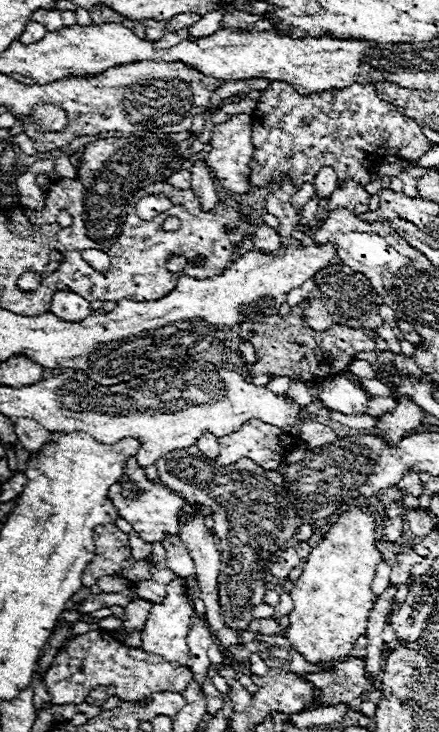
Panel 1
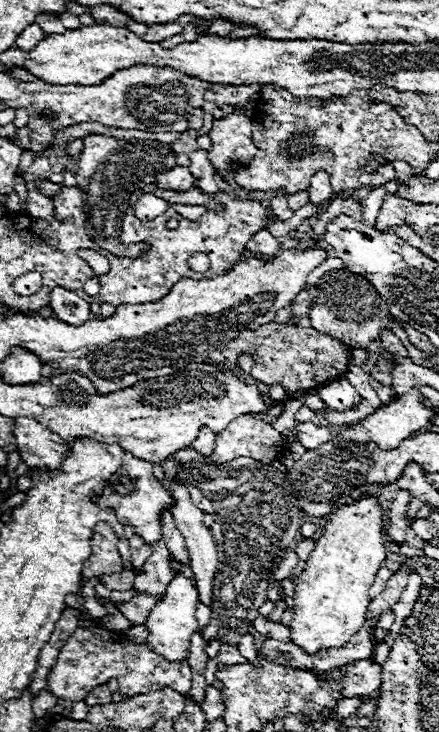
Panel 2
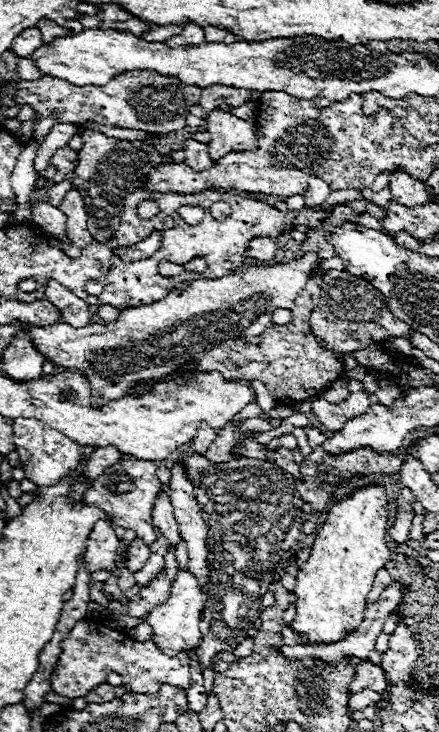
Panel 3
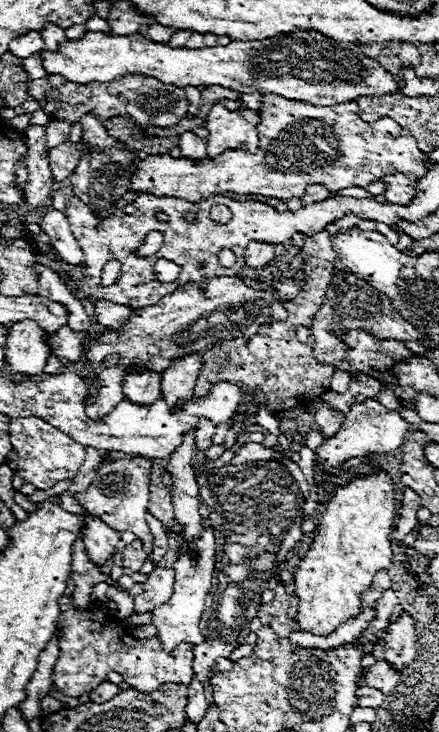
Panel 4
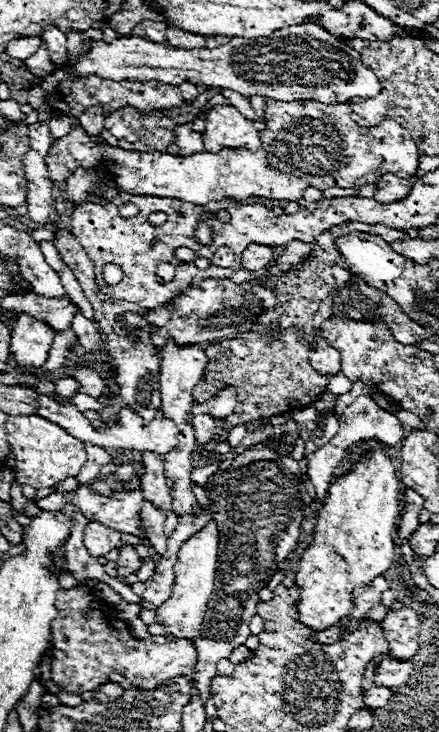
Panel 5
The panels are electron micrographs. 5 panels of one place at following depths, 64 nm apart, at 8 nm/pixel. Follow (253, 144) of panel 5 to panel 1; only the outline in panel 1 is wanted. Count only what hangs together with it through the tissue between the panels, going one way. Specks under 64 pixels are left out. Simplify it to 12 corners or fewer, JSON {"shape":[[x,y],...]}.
{"shape":[[250,116],[214,126],[206,156],[212,174],[236,194],[250,190]]}

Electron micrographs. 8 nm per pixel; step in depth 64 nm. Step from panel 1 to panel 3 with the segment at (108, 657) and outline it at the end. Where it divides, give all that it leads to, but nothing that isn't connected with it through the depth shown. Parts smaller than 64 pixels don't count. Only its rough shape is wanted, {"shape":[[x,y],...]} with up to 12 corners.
{"shape":[[82,618],[62,640],[54,692],[86,696],[108,672],[128,692],[190,686],[188,650]]}

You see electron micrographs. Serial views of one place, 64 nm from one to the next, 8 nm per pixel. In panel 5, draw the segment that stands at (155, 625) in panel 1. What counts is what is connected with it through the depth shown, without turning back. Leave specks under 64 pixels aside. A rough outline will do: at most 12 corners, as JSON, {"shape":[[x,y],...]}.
{"shape":[[218,528],[178,554],[172,596],[156,608],[170,638],[198,638],[214,590]]}

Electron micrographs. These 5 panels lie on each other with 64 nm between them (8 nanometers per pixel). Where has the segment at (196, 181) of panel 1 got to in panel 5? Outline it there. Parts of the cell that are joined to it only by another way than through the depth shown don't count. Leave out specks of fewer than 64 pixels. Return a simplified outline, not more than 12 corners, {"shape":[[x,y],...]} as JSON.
{"shape":[[192,124],[176,126],[180,154],[204,150],[202,134]]}

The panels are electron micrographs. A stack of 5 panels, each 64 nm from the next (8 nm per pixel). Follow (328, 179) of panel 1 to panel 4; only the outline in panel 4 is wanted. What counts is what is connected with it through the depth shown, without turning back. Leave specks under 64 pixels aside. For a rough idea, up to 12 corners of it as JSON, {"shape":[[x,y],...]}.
{"shape":[[312,184],[302,196],[302,204],[326,200],[330,192],[322,184]]}

